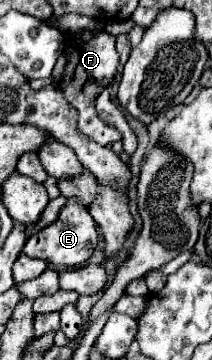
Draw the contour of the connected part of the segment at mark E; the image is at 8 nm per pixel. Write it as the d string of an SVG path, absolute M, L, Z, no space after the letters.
M68 200L68 204L64 206L64 210L60 212L54 224L30 234L30 238L24 244L24 254L40 260L62 260L64 268L74 268L84 264L92 256L96 244L98 244L98 232L92 216L82 204Z

